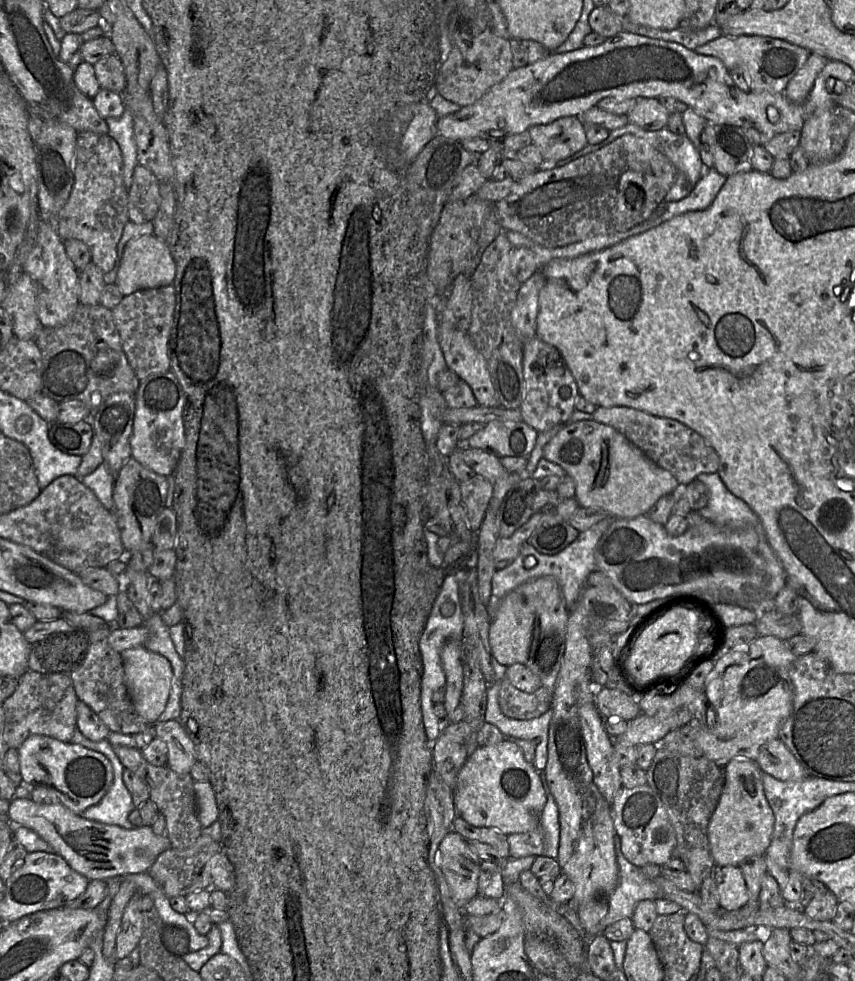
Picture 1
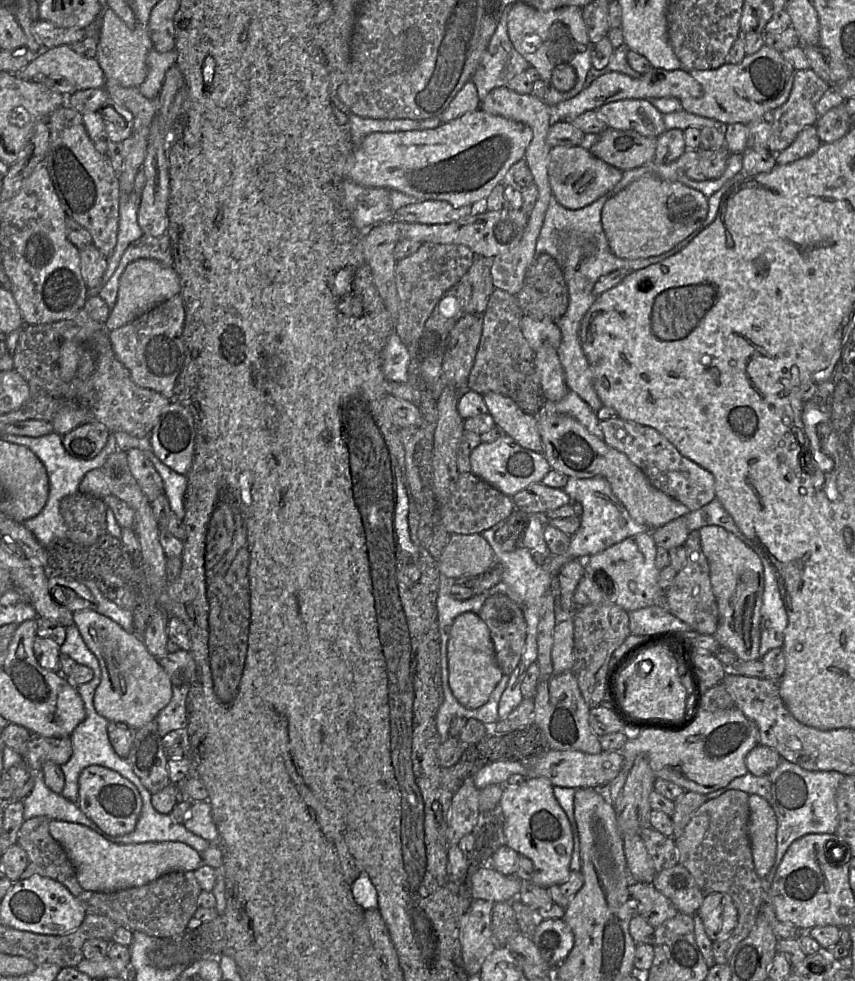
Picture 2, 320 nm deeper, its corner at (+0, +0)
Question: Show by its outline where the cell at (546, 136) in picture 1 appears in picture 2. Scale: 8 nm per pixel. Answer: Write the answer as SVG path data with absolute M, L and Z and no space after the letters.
M580 145L555 146L548 155L548 179L552 195L563 207L577 210L610 192L621 180L623 171L595 157Z

